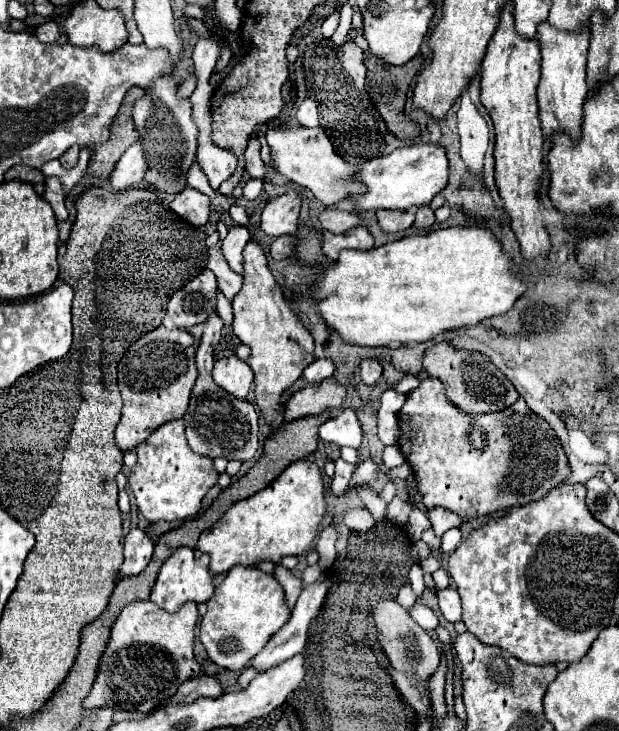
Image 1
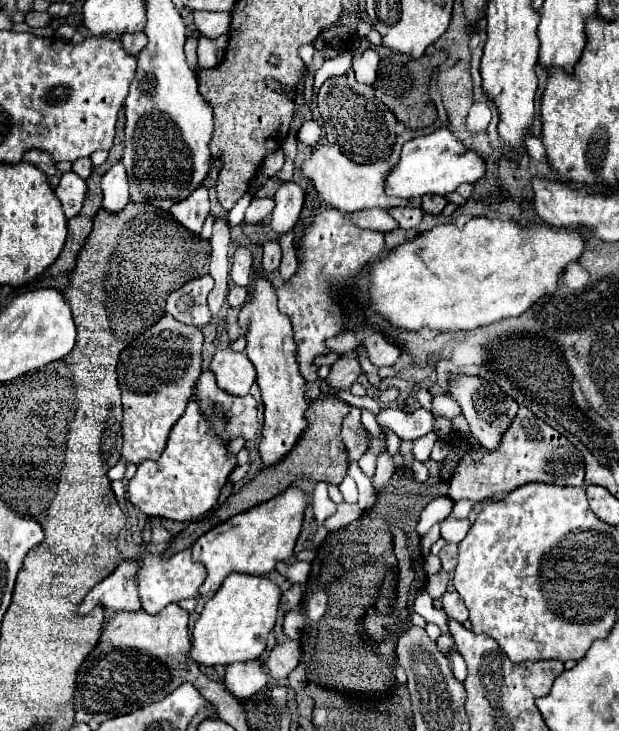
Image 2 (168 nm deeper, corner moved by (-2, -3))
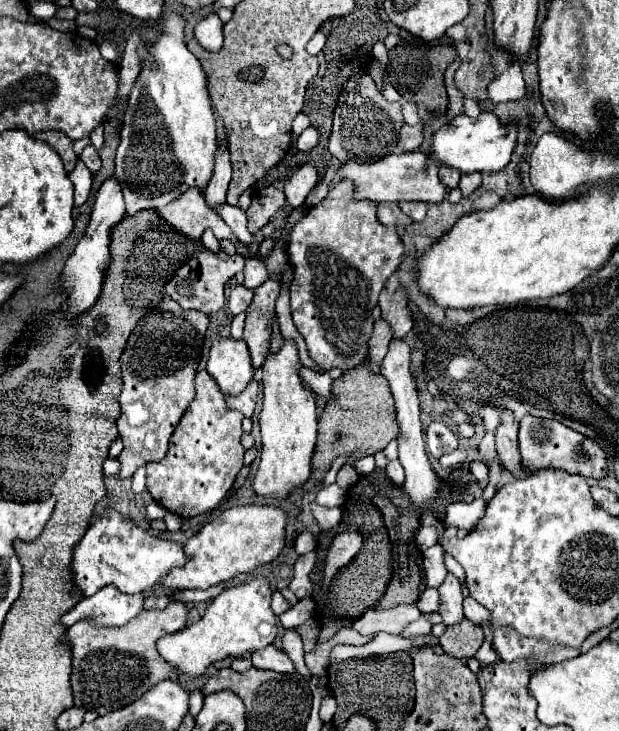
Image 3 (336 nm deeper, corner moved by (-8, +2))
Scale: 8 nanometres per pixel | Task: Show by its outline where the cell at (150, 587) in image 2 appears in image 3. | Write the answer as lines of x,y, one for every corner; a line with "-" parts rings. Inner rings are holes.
106,508
94,524
88,526
86,534
74,546
72,558
72,580
84,598
92,596
100,588
114,584
124,594
138,594
158,584
168,572
186,562
182,544
160,540
148,530
140,528
132,518
126,518
114,508

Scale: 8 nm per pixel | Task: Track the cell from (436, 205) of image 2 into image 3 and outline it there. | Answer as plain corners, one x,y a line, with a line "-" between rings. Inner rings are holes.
442,166
440,168
440,180
444,186
448,186
450,190
458,186
458,180
460,180
460,174
456,170
450,170
448,166

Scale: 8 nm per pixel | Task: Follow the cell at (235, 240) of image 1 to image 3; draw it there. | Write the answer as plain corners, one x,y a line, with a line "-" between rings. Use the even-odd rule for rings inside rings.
248,258
246,266
244,266
244,282
242,282
242,286
254,290
254,288
262,286
262,282
266,282
266,280
268,280
266,266
256,258

